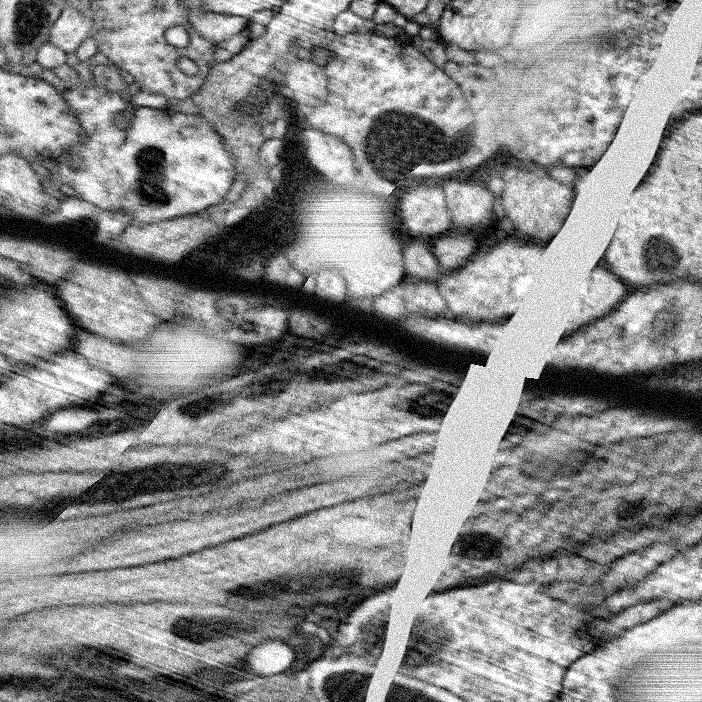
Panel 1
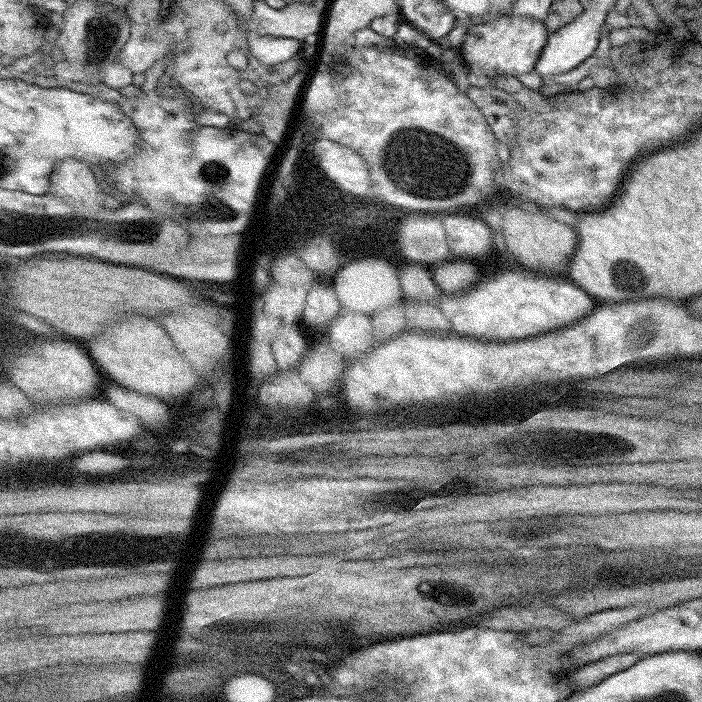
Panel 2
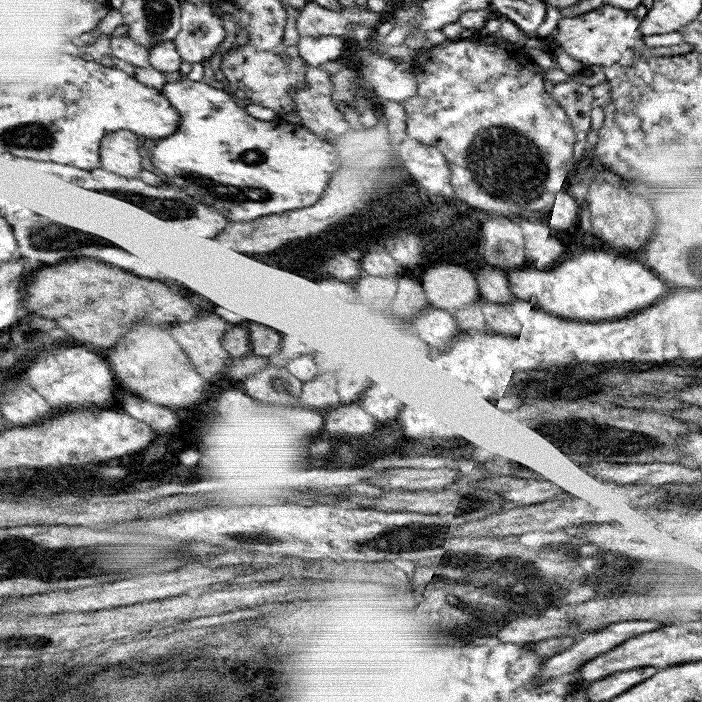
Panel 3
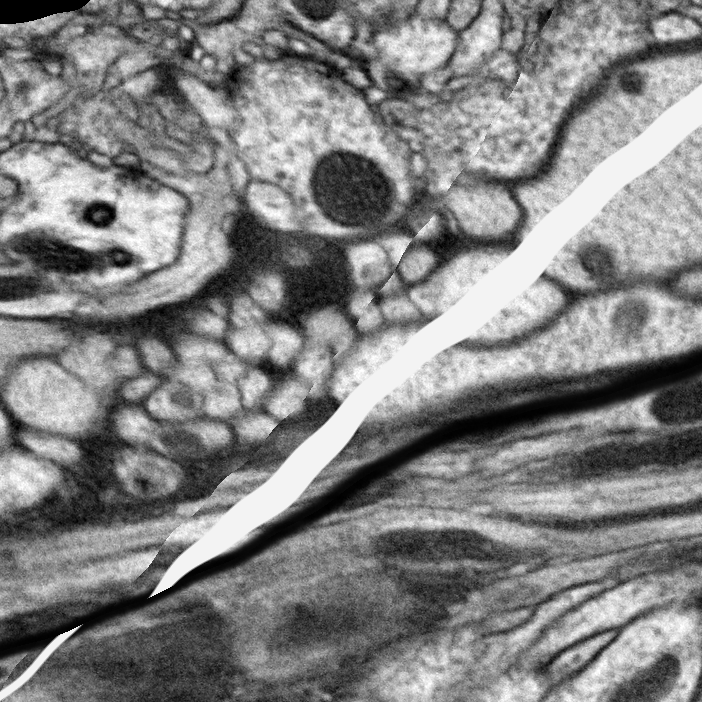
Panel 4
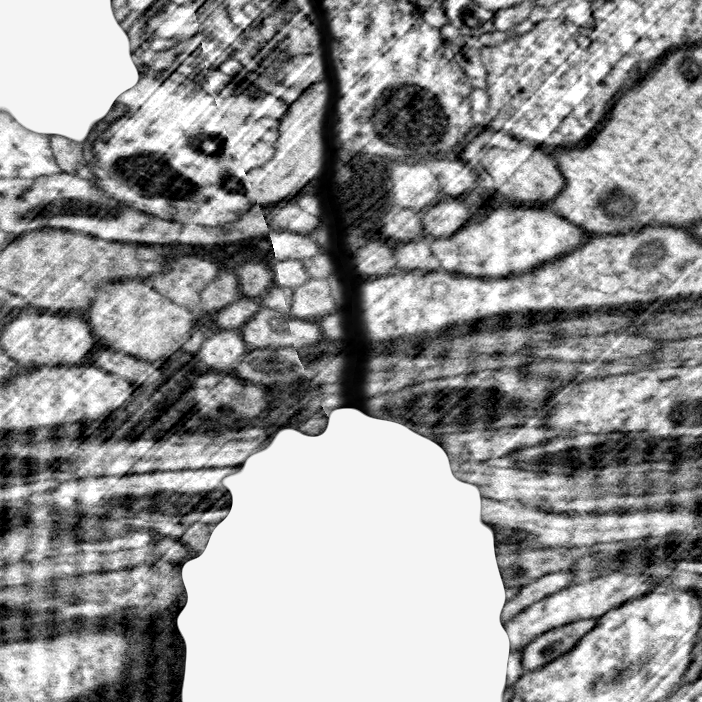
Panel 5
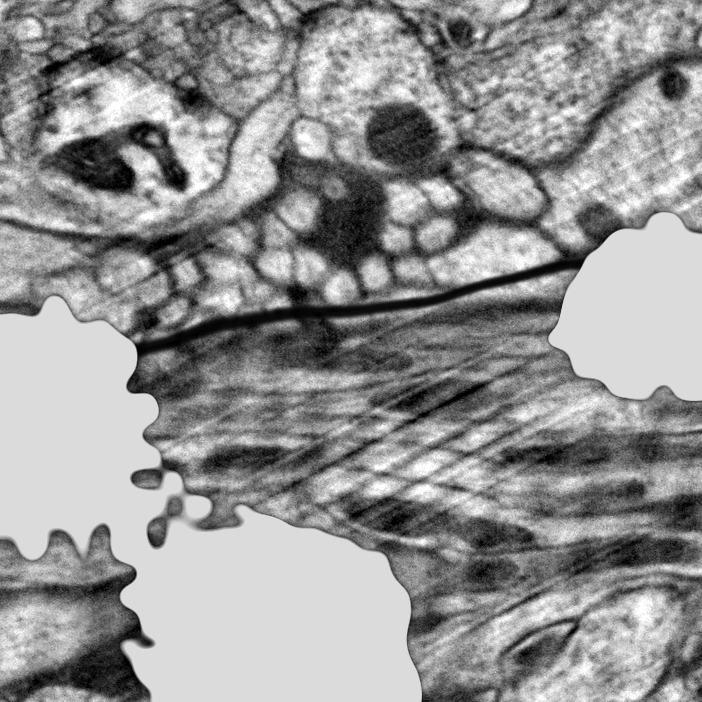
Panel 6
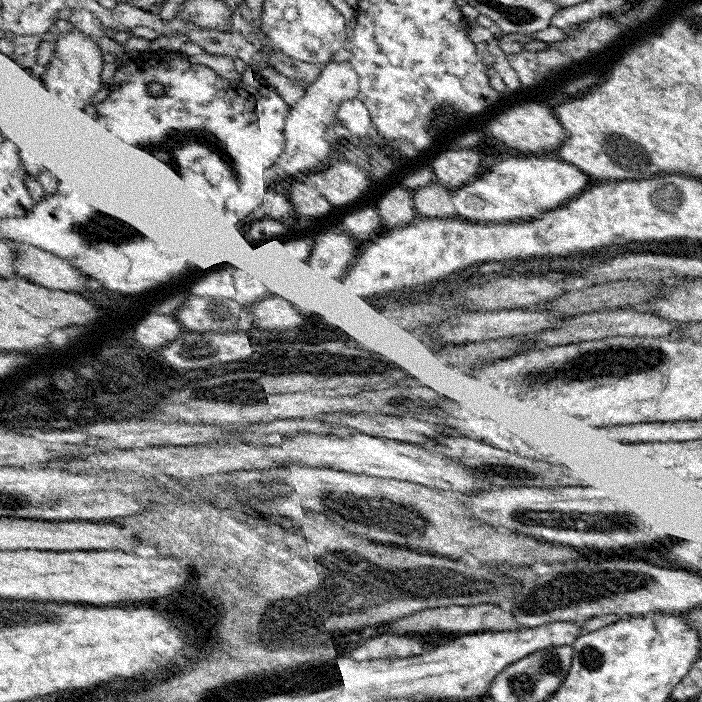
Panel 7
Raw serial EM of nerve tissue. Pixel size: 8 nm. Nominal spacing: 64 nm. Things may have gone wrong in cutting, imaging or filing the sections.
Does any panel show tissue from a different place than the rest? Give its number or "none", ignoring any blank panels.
none

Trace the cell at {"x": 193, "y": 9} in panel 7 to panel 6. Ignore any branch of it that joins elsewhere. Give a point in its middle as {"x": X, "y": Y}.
{"x": 168, "y": 26}

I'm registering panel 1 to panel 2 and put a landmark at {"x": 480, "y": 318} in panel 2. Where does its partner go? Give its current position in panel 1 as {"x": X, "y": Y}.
{"x": 475, "y": 293}

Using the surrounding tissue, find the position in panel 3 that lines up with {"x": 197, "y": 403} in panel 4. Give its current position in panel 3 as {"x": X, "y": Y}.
{"x": 294, "y": 385}

